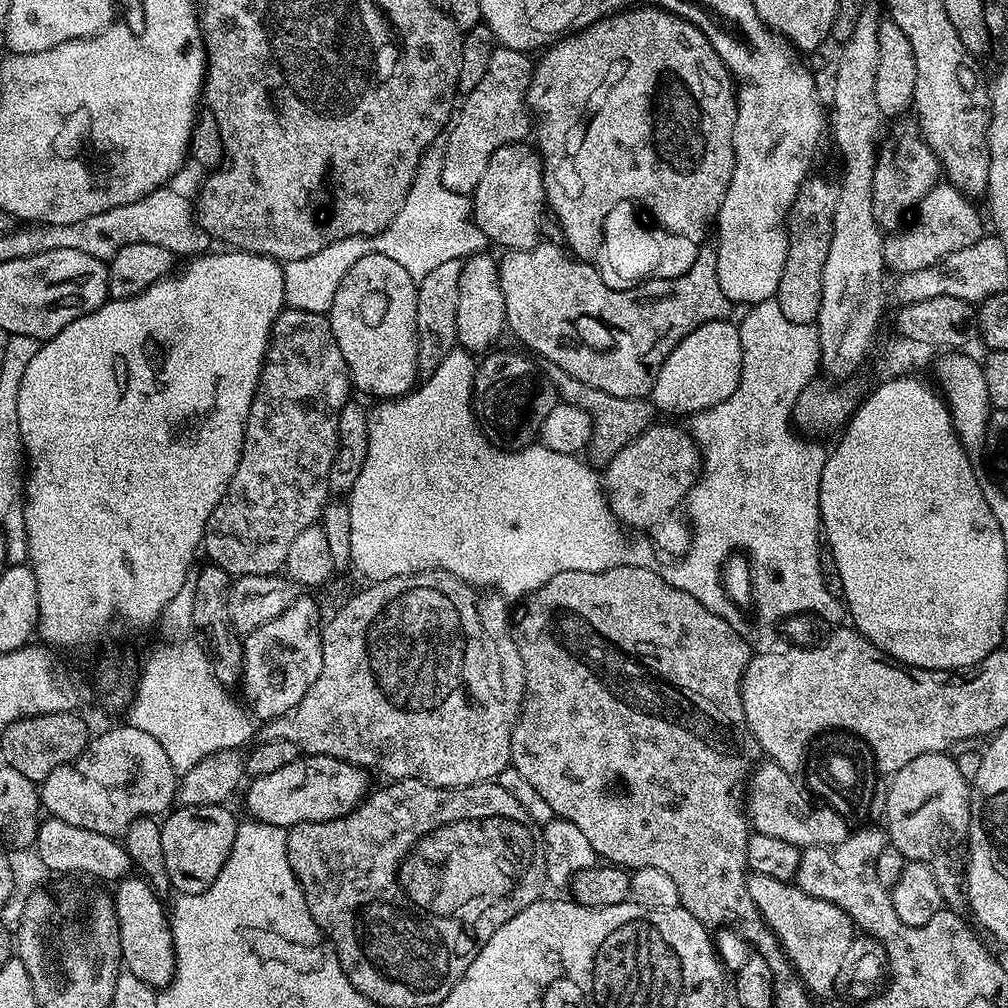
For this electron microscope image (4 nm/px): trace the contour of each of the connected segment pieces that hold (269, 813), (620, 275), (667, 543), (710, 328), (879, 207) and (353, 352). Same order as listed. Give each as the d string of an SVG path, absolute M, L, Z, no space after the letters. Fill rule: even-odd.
M301 755L294 762L274 770L274 774L257 776L248 788L249 817L261 824L290 829L302 822L337 820L352 812L369 795L369 773L356 764L347 764L333 756Z
M636 197L618 200L605 212L600 228L600 261L594 267L600 271L606 286L631 288L649 278L667 278L688 267L689 245L673 238L666 226L656 224L647 228L640 217L647 212L644 200L636 200Z
M656 422L643 434L635 436L629 444L622 446L622 450L614 454L611 462L603 465L602 487L604 495L608 497L610 510L625 529L637 528L640 531L637 533L647 537L659 551L661 548L666 555L672 556L668 558L680 558L687 553L692 543L692 533L682 515L681 508L688 499L688 491L693 488L700 476L701 467L700 448L691 435L685 429L683 432L672 424Z
M727 319L706 322L698 326L666 358L662 370L658 370L658 378L654 382L650 393L650 399L657 409L669 412L672 416L685 416L691 418L702 410L710 410L718 406L718 402L726 402L734 390L738 390L738 382L742 374L742 338L740 337L739 327L735 323L728 324Z
M915 131L912 132L898 133L889 148L879 149L876 158L874 218L884 230L895 230L901 227L905 217L915 209L922 198L926 198L928 191L938 183L942 176L940 159L932 153L923 136Z
M377 252L358 258L358 262L350 266L346 278L342 278L338 294L334 294L332 308L326 315L338 342L338 350L342 350L342 358L346 358L352 386L357 393L380 396L376 398L386 401L406 396L417 387L416 285L417 281L406 274L406 270L402 270L398 260Z

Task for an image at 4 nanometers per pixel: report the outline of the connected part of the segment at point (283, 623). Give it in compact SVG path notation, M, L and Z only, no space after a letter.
M296 598L293 599L290 607L282 610L282 614L278 614L278 618L274 618L274 622L266 622L262 626L258 626L258 630L247 633L243 637L242 689L244 688L244 696L248 699L249 704L247 707L253 717L259 718L261 721L273 720L276 716L285 716L291 708L298 706L298 702L302 702L306 690L310 690L310 686L314 686L314 678L318 678L318 674L322 670L321 631L322 616L320 620L319 606L312 600Z

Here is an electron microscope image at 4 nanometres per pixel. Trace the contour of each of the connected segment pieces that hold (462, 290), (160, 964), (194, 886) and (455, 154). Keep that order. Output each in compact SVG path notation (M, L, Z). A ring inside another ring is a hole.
M483 250L469 255L462 266L462 278L458 282L458 314L456 334L459 347L473 354L484 354L503 332L506 332L506 302L502 294L500 266L497 257L487 256Z
M129 874L115 885L114 903L116 905L116 921L120 935L120 954L123 967L134 977L140 978L150 987L157 990L168 987L176 973L176 950L172 937L172 925L169 913L166 911L161 897L152 889L152 885L139 874Z
M222 804L210 806L176 806L163 817L162 854L166 857L166 870L177 893L189 896L204 892L218 878L230 850L234 846L234 834L238 820L232 817L231 807Z
M503 46L494 48L482 82L463 97L464 105L462 100L458 115L447 133L448 145L442 148L442 182L450 190L471 197L478 182L482 182L482 173L486 171L486 162L490 162L490 154L507 144L529 139L534 128L534 117L528 106L533 67L534 60L529 53Z

